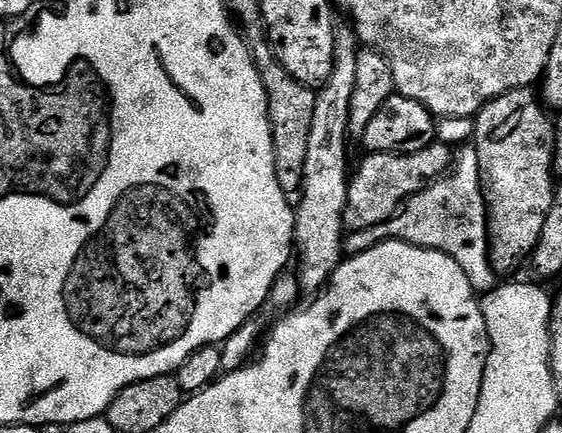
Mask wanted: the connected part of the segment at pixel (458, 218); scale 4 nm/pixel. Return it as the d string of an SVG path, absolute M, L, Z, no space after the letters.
M466 146L462 153L459 151L449 173L441 177L437 184L431 184L420 194L407 200L397 216L376 226L368 226L368 230L350 232L344 240L344 252L347 257L358 256L364 250L372 250L372 246L380 246L389 240L399 240L405 244L415 244L417 248L431 248L448 254L456 262L460 262L475 293L485 294L494 289L496 277L490 265L490 241L486 238L486 195L482 192L482 175L473 147Z

